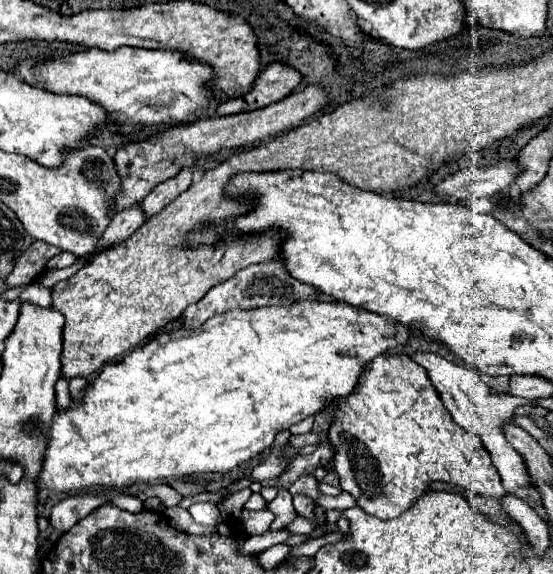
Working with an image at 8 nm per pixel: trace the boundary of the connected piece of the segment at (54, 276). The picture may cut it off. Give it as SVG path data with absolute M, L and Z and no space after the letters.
M81 260L81 262L77 262L77 264L69 266L69 268L63 268L63 270L47 270L47 272L39 278L39 282L45 284L45 286L55 286L59 280L65 280L65 278L73 276L83 264L85 264L85 260Z

